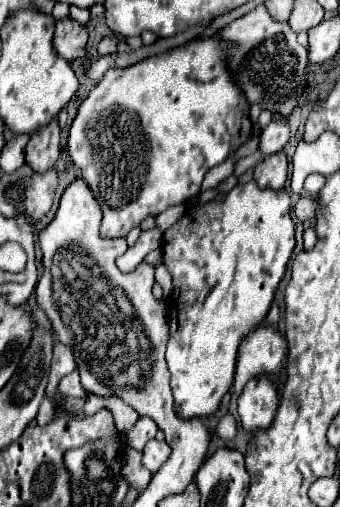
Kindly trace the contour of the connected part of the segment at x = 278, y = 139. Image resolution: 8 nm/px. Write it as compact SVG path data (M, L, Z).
M273 119L273 121L261 131L261 143L259 143L261 157L267 157L267 155L273 155L273 153L281 151L287 141L289 141L287 121L285 121L285 119Z

